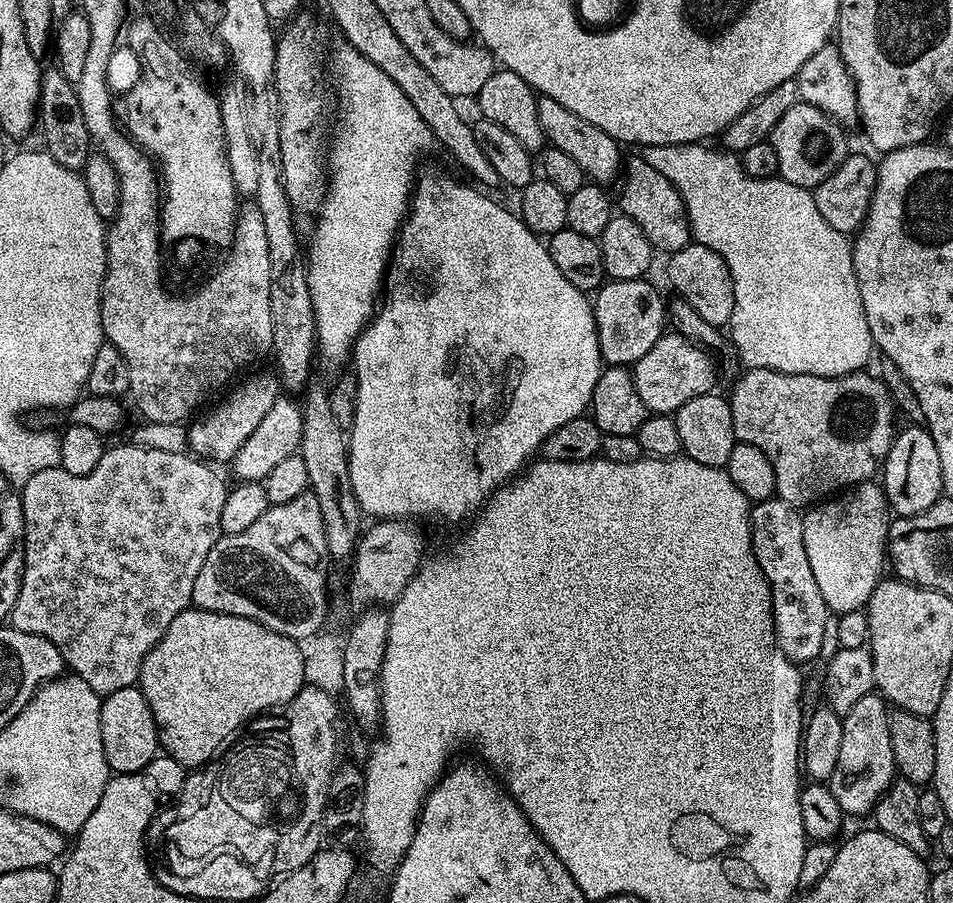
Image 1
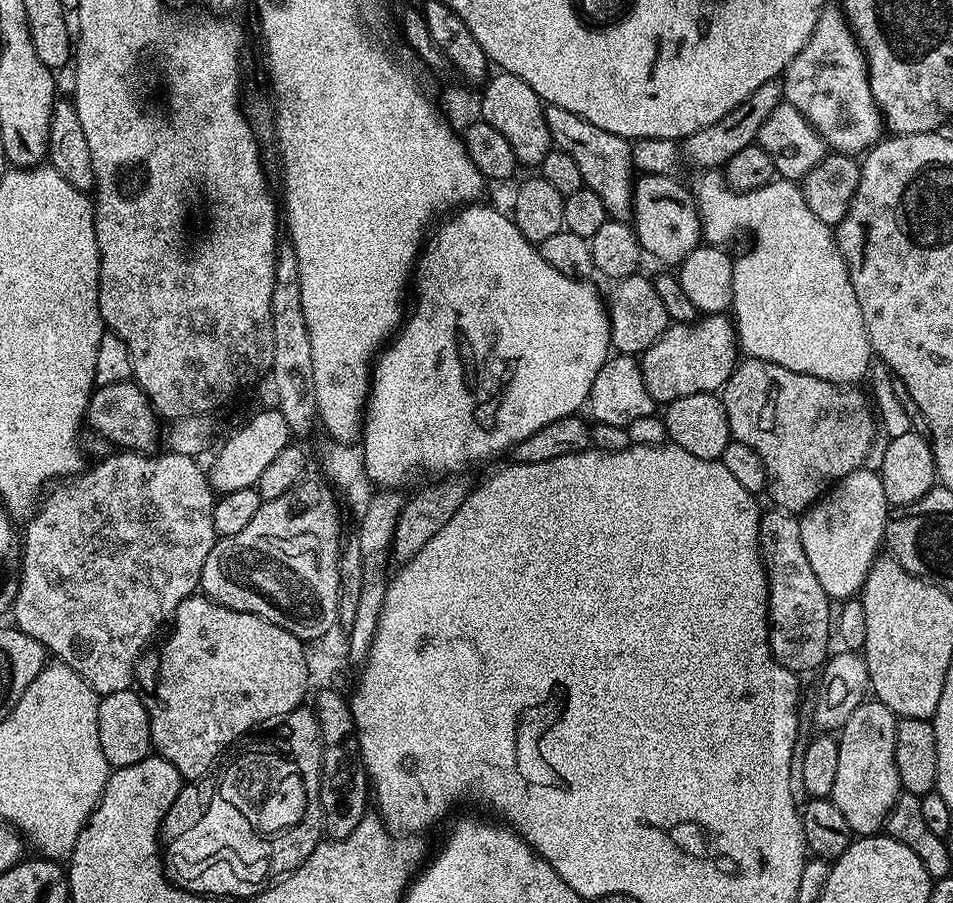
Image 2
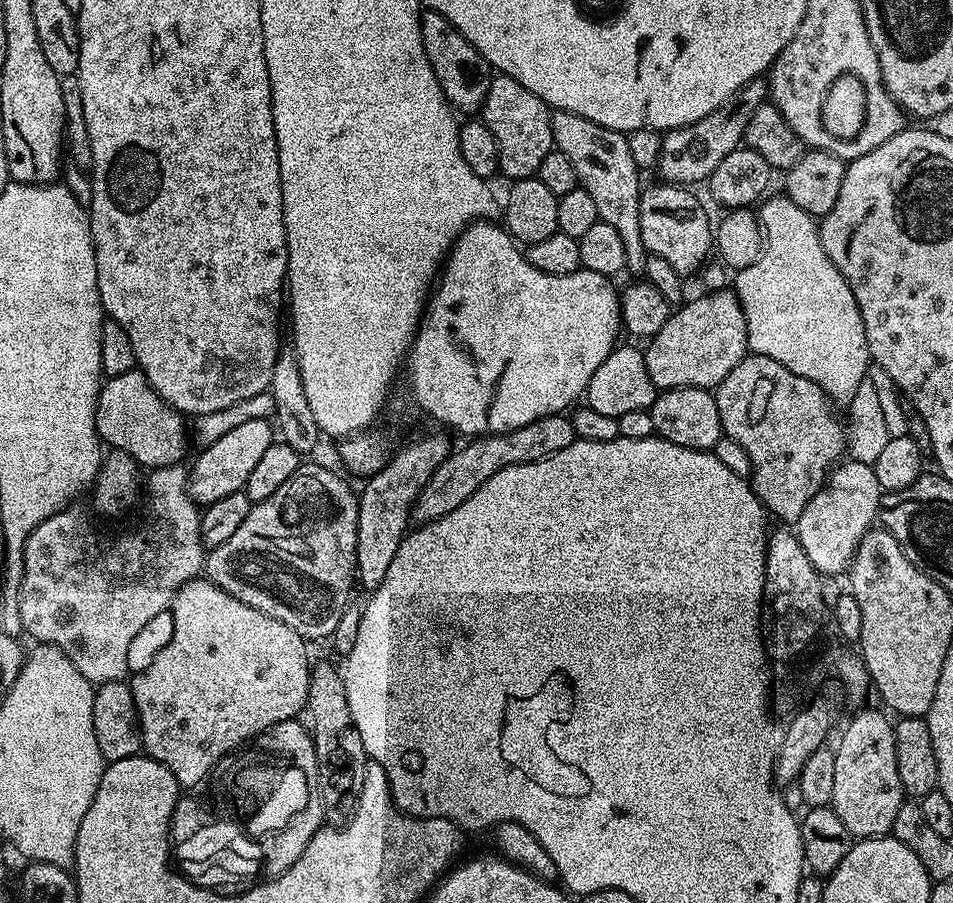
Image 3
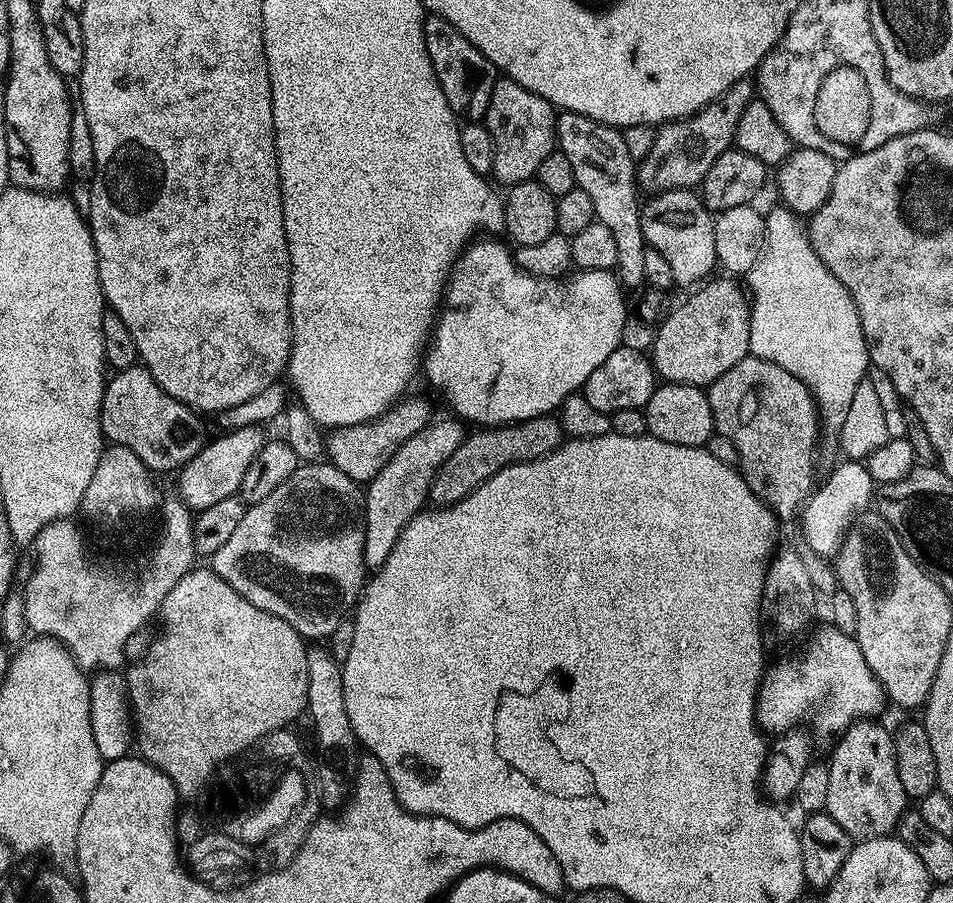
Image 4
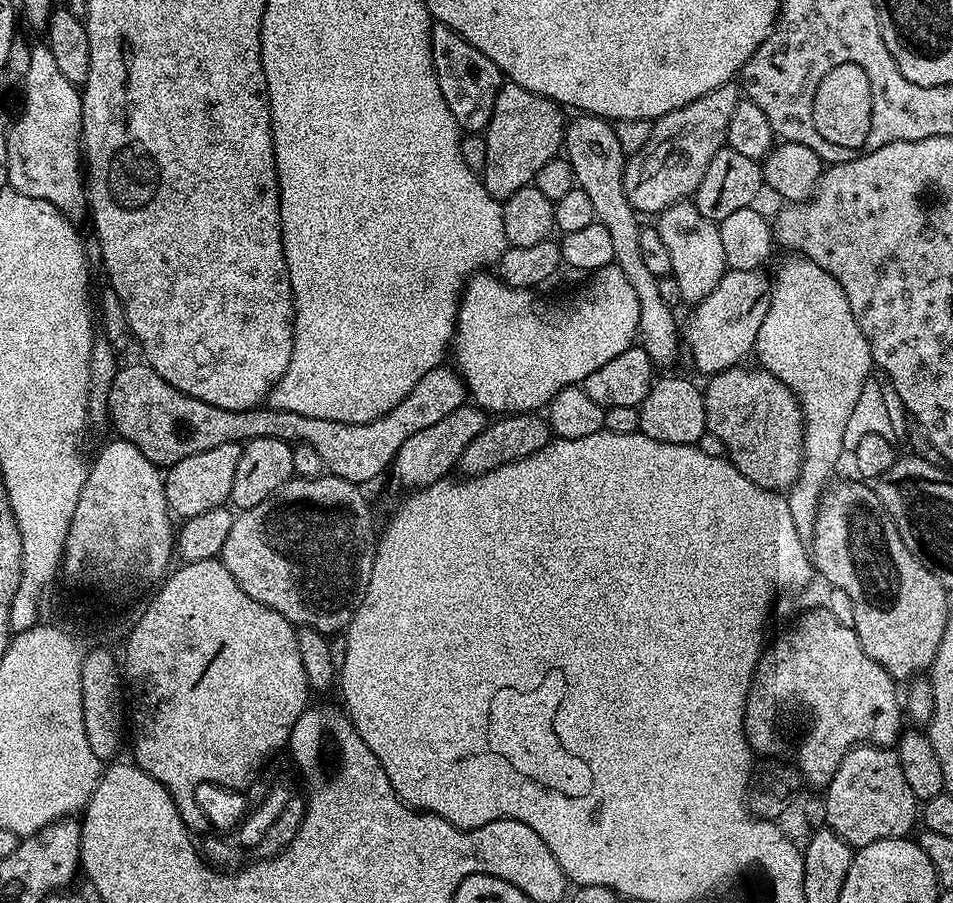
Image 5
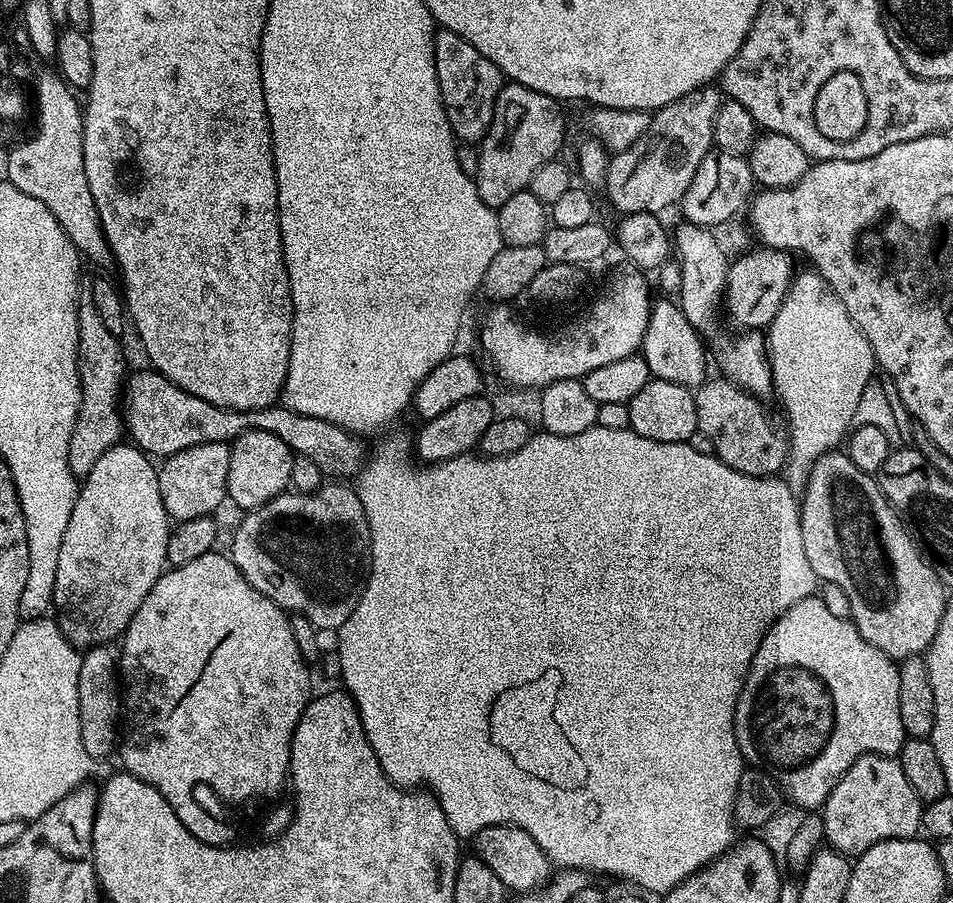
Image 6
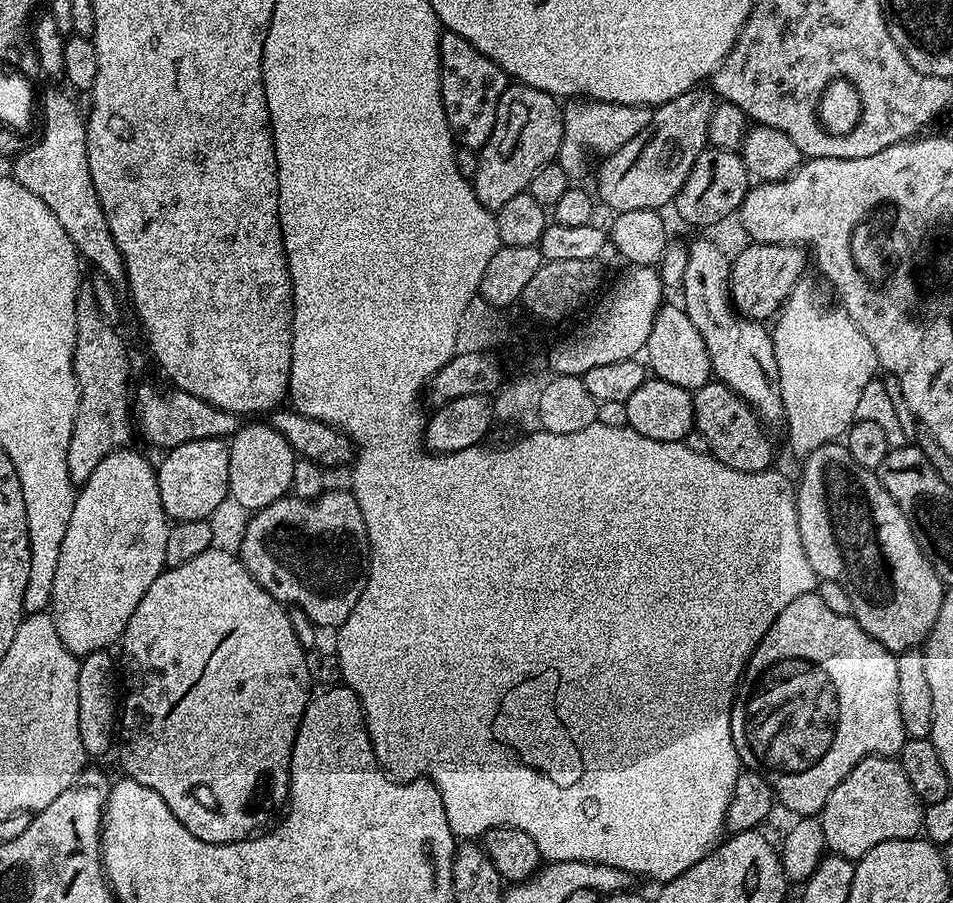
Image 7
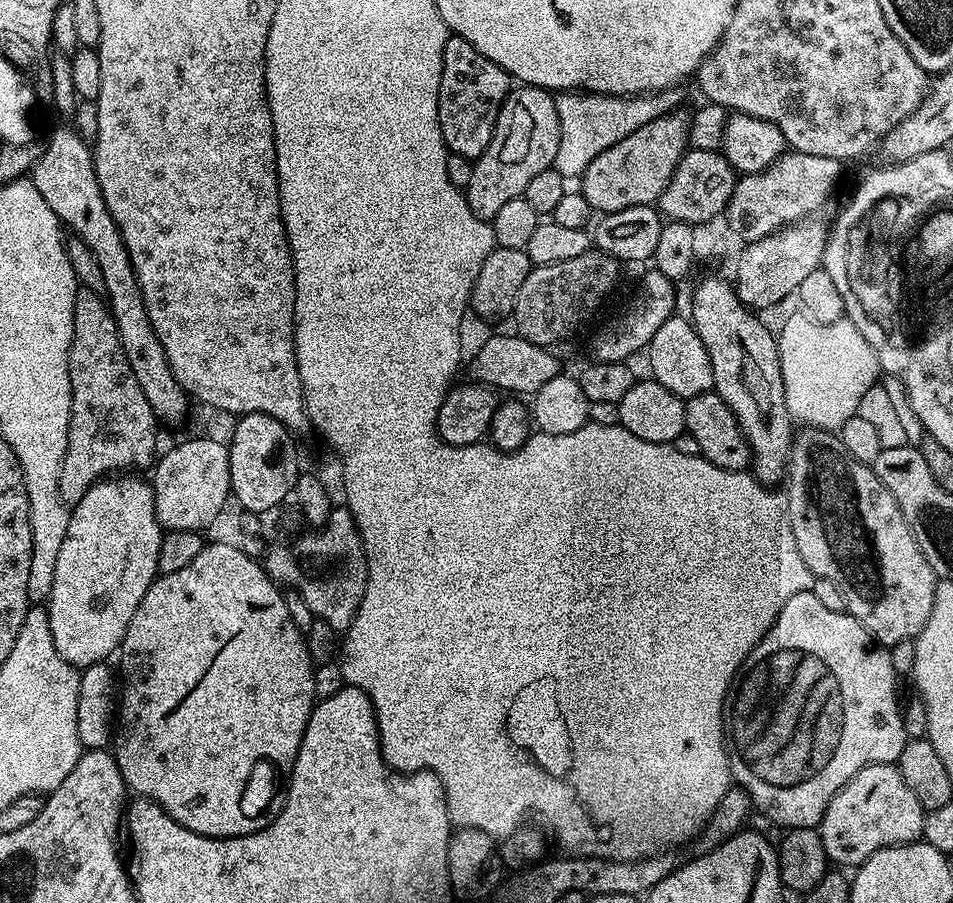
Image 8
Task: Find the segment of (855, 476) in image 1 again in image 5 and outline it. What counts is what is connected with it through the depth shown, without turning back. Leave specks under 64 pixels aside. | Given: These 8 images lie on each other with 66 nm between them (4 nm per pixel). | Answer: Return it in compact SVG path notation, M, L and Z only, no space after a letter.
M759 366L744 367L718 372L707 381L708 385L703 385L707 431L722 438L728 451L726 459L736 467L738 474L750 478L754 486L771 492L787 490L795 484L804 457L804 415L795 394L777 376Z

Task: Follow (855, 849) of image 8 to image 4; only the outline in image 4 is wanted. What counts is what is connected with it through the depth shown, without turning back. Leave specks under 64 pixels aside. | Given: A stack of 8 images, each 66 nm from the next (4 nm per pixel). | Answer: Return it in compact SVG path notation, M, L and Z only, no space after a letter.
M880 722L852 724L835 741L832 764L827 765L826 815L834 818L834 822L838 822L838 826L842 826L842 830L846 830L846 834L856 842L893 835L910 804L910 797L906 790L902 790L902 782L898 778L893 733L876 723Z

